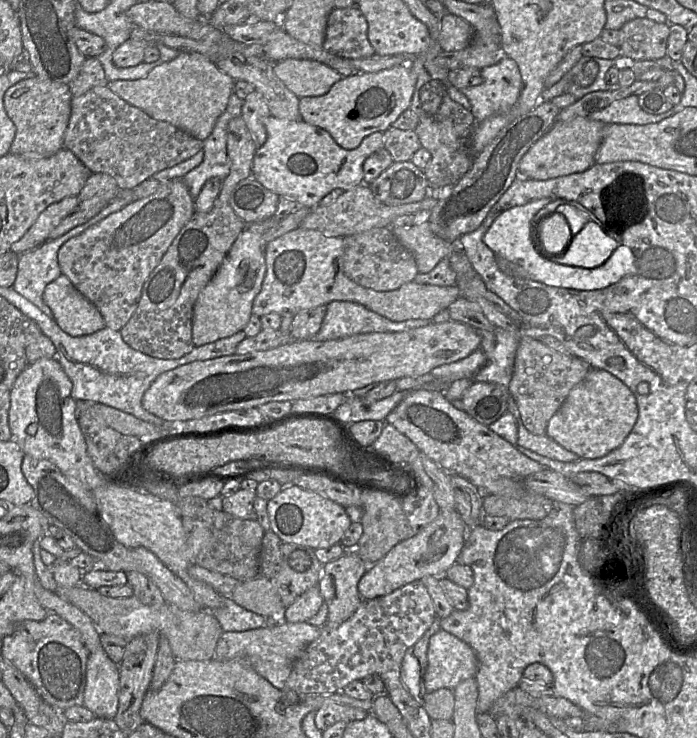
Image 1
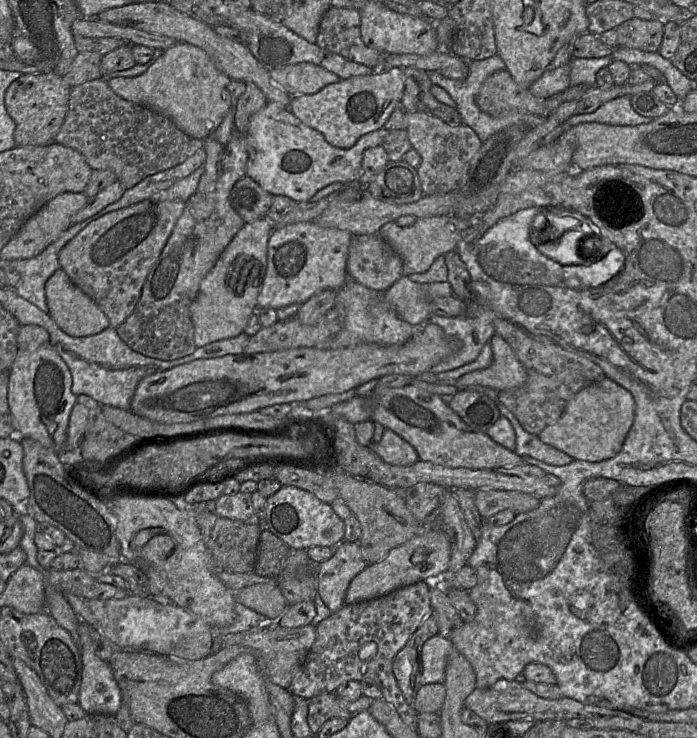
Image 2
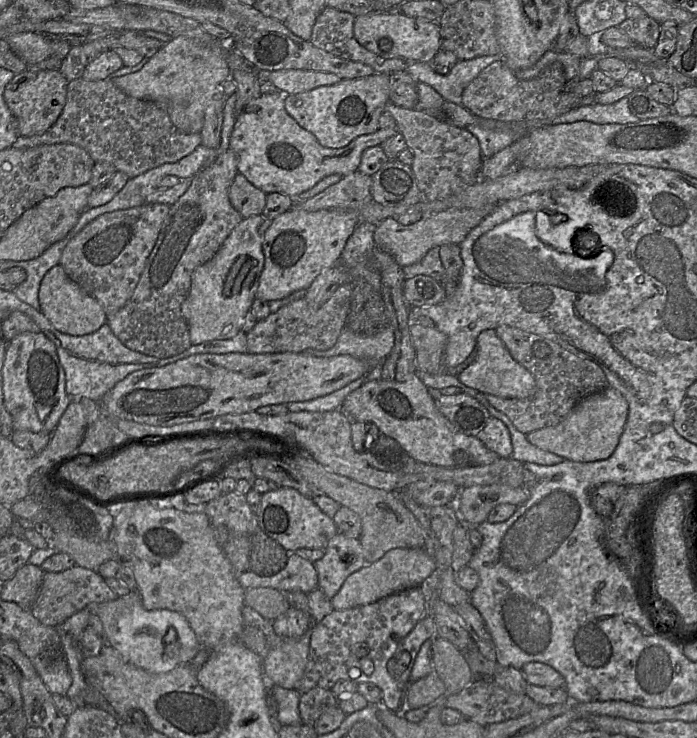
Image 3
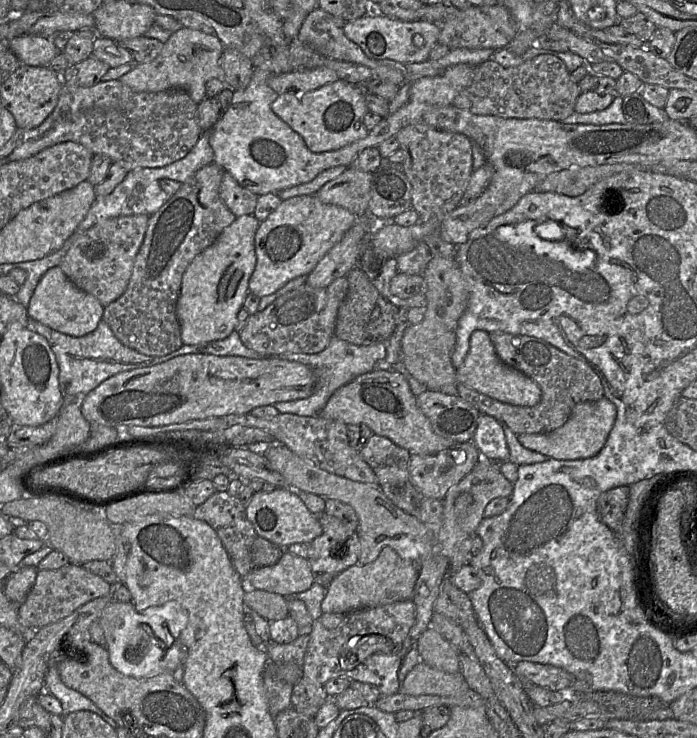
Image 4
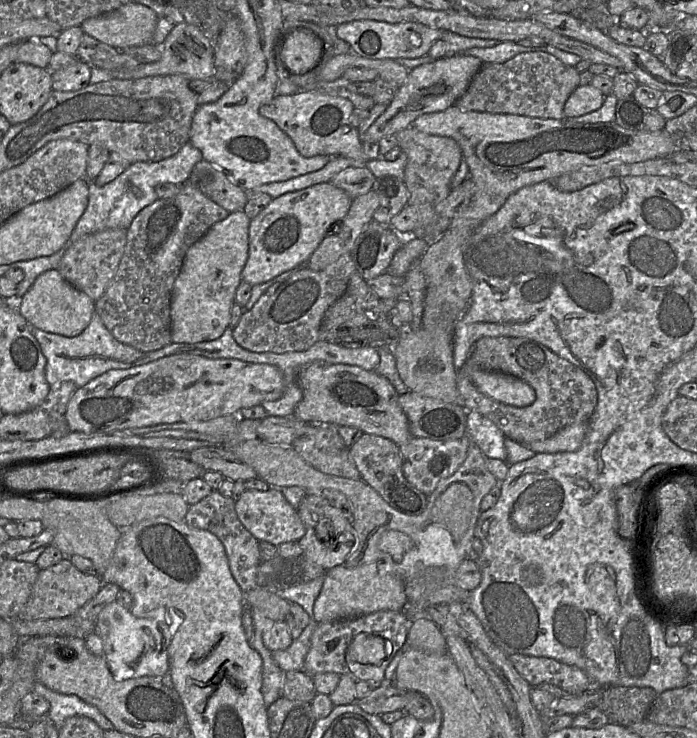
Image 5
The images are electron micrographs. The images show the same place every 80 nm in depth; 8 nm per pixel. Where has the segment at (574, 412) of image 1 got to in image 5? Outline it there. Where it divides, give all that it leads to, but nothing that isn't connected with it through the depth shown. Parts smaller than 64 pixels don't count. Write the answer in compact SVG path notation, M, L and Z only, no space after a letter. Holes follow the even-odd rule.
M579 422L563 428L547 439L522 445L534 453L573 452L581 447L587 431L588 422Z

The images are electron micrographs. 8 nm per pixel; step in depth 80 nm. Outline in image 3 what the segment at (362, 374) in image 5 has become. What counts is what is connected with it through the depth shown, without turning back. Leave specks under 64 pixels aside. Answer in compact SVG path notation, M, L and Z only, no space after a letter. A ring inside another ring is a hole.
M412 377L404 382L387 381L374 378L366 381L351 392L339 410L352 421L373 423L380 434L393 438L414 460L442 467L478 466L495 462L500 457L489 450L477 436L468 436L459 432L438 410L435 398L440 397L439 390L429 391L428 387ZM462 451L462 461L456 461L454 454Z

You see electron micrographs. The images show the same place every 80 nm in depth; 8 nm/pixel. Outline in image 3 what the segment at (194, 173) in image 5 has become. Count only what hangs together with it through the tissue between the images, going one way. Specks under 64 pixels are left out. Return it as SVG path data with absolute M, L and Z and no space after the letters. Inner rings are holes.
M238 173L229 189L229 201L243 218L261 215L266 205L267 194L255 187Z

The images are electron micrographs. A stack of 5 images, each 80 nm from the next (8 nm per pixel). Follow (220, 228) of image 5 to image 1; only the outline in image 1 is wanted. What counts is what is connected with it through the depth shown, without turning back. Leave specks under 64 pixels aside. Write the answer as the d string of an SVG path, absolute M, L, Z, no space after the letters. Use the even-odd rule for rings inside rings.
M250 226L240 233L227 256L209 283L202 289L193 307L192 341L196 347L230 337L243 331L252 315L253 301L261 290L266 274L266 242L262 233L254 232Z

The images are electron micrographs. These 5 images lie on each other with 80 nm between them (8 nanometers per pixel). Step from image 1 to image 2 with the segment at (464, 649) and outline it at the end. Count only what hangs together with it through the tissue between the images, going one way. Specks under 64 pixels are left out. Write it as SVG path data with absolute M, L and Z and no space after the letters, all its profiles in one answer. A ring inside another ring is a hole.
M439 634L426 640L420 654L420 675L417 688L432 683L443 683L447 662L455 650L449 638Z

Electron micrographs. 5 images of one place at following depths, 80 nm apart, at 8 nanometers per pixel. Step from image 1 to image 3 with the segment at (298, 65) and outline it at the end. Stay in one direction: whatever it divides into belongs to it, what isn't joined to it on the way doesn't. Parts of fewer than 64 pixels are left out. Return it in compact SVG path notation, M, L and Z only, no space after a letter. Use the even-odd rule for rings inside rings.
M301 69L259 71L259 79L260 79L260 86L263 81L269 80L277 90L287 92L289 94L300 94L321 86L336 84L341 80L339 76L333 73L316 70L301 70Z

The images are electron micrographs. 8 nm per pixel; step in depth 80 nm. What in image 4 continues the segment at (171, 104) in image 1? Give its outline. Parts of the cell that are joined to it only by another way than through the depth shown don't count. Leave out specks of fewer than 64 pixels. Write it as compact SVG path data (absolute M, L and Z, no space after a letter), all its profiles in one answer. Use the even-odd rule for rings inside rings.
M182 27L173 32L163 43L160 54L151 62L138 63L131 71L119 79L136 92L160 92L169 89L185 90L192 100L199 104L205 97L206 83L210 79L222 79L220 58L224 45L216 35L208 35L198 30Z

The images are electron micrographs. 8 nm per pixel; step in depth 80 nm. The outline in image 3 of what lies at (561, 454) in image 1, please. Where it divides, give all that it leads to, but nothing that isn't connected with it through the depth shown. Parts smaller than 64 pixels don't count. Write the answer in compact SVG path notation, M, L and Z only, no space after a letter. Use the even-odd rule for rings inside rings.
M492 406L487 407L491 417L502 421L511 436L513 452L511 459L521 463L535 463L543 466L551 466L563 462L565 459L554 453L542 450L531 444L526 435L517 430L511 420L502 412L496 410Z

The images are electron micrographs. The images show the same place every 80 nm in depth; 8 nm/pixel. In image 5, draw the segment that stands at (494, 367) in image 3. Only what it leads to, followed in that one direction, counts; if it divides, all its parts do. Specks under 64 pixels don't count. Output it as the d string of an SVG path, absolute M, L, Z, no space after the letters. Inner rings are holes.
M472 369L472 382L484 395L515 407L526 407L536 399L535 390L526 382L508 374Z

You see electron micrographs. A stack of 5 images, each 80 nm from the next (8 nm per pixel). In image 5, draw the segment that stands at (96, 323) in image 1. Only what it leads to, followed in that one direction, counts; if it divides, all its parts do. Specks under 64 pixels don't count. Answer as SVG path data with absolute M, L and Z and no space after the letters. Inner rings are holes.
M51 269L39 275L20 299L19 312L31 326L66 337L82 333L96 311L95 301L68 283L58 269Z

